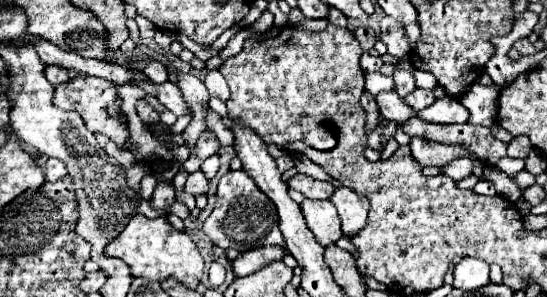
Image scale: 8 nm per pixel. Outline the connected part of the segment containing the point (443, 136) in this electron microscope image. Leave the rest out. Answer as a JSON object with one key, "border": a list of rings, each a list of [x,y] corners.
{"border":[[[417,116],[407,120],[403,124],[403,130],[409,136],[423,136],[431,142],[441,144],[459,144],[467,148],[477,160],[481,160],[487,166],[495,166],[497,160],[505,156],[507,144],[497,140],[489,128],[485,126],[473,126],[469,122],[465,124],[431,124]]]}

